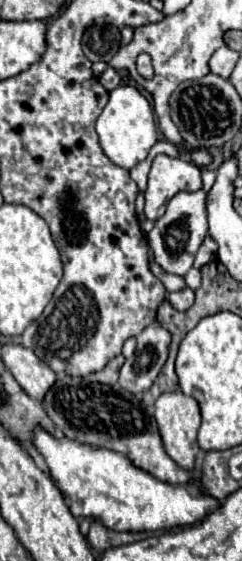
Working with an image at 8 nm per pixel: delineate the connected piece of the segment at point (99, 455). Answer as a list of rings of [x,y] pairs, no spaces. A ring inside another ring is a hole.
[[[35,430],[35,448],[45,458],[51,476],[59,490],[71,498],[71,512],[75,518],[99,518],[107,528],[143,532],[143,530],[169,530],[185,524],[201,522],[209,510],[219,502],[207,494],[191,496],[185,486],[173,486],[155,480],[151,474],[135,468],[131,460],[119,452],[79,444],[69,438],[57,440],[55,436]]]

